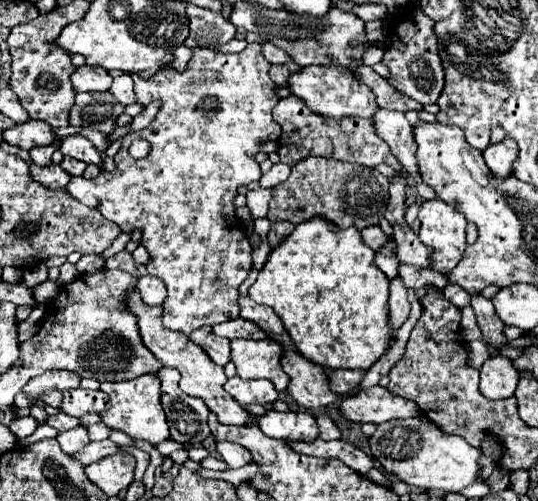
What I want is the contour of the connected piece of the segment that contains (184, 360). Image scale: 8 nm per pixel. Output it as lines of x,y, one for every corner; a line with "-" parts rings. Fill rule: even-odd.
131,291
127,295
127,305
137,315
137,323
139,323
139,331
141,331
141,339
143,339
145,347
163,363
163,367
179,369
179,373
181,373
179,387
185,393
203,399
205,405
209,407
209,411
217,415
219,423
225,423
225,425
247,425
247,423
251,423
255,419
255,415
251,415
243,405
233,401
233,397
223,389
223,385
227,381
227,375
225,375
223,367
211,363
209,357
199,349
199,345
191,343
187,337
183,337
179,333
171,333
169,329
163,329
163,325
161,325
163,307
151,307
151,305
143,303
143,299
139,297
137,291

